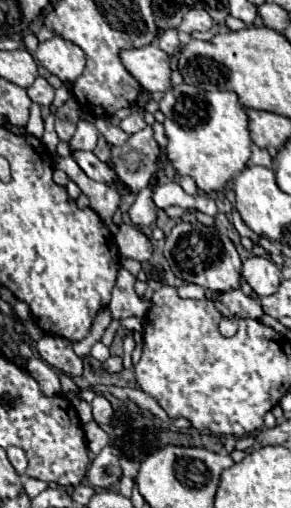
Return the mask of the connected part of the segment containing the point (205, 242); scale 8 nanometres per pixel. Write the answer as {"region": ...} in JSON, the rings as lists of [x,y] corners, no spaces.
{"region":[[[178,221],[166,237],[164,257],[170,263],[174,275],[188,283],[196,283],[210,291],[230,291],[240,287],[240,255],[234,243],[216,227],[206,227],[200,221]]]}

